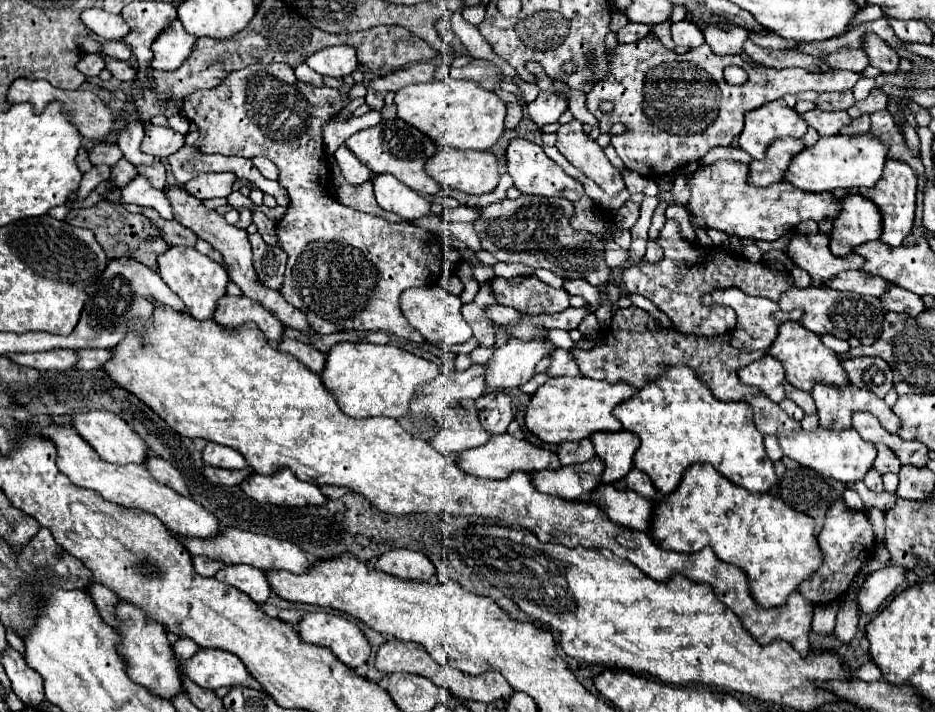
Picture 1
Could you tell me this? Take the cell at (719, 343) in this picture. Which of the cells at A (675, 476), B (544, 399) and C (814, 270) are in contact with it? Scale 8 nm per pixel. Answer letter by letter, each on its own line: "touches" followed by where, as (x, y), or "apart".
A: touches (698, 378)
B: touches (610, 381)
C: apart

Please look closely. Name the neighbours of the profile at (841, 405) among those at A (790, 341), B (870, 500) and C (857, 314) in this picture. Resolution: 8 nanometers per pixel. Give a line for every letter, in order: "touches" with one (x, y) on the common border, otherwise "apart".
A: touches (829, 385)
B: apart
C: apart

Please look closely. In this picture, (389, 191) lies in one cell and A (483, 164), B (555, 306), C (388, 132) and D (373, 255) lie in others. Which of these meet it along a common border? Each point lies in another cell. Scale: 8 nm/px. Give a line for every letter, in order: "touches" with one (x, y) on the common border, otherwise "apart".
A: apart
B: apart
C: touches (402, 183)
D: touches (407, 219)

